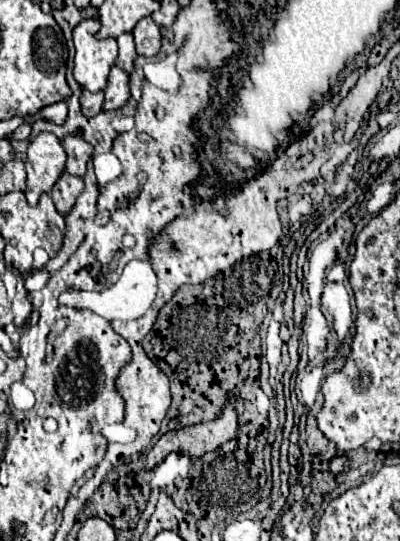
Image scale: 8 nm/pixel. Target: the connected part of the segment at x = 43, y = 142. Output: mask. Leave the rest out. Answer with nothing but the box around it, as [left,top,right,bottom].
[26,133,66,205]

